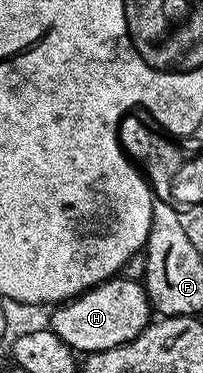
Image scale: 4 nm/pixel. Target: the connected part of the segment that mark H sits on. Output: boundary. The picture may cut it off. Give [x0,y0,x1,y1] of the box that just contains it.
[51,275,154,355]

